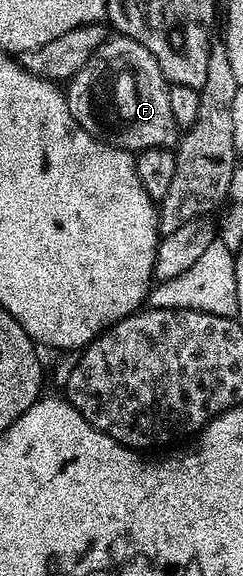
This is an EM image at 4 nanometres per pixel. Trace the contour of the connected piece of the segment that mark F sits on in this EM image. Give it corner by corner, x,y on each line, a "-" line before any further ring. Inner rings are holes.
114,34
106,38
99,49
79,69
79,73
68,80
67,98
69,108
84,131
96,132
100,138
125,151
146,151
152,147
176,148
179,142
179,128
171,114
169,101
170,84
166,83
159,69
159,61
139,41
126,35
-
105,75
113,75
113,107
105,96

